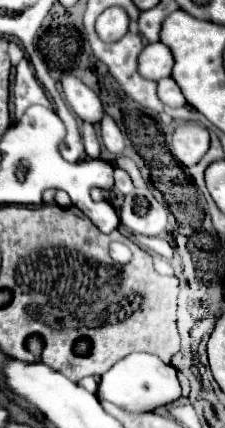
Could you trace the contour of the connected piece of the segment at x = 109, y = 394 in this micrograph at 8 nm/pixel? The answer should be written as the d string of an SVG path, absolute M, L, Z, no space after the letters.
M130 354L116 362L110 372L101 376L98 386L100 395L109 402L130 412L152 412L154 408L166 406L180 396L180 382L176 378L176 368L164 364L152 354Z

